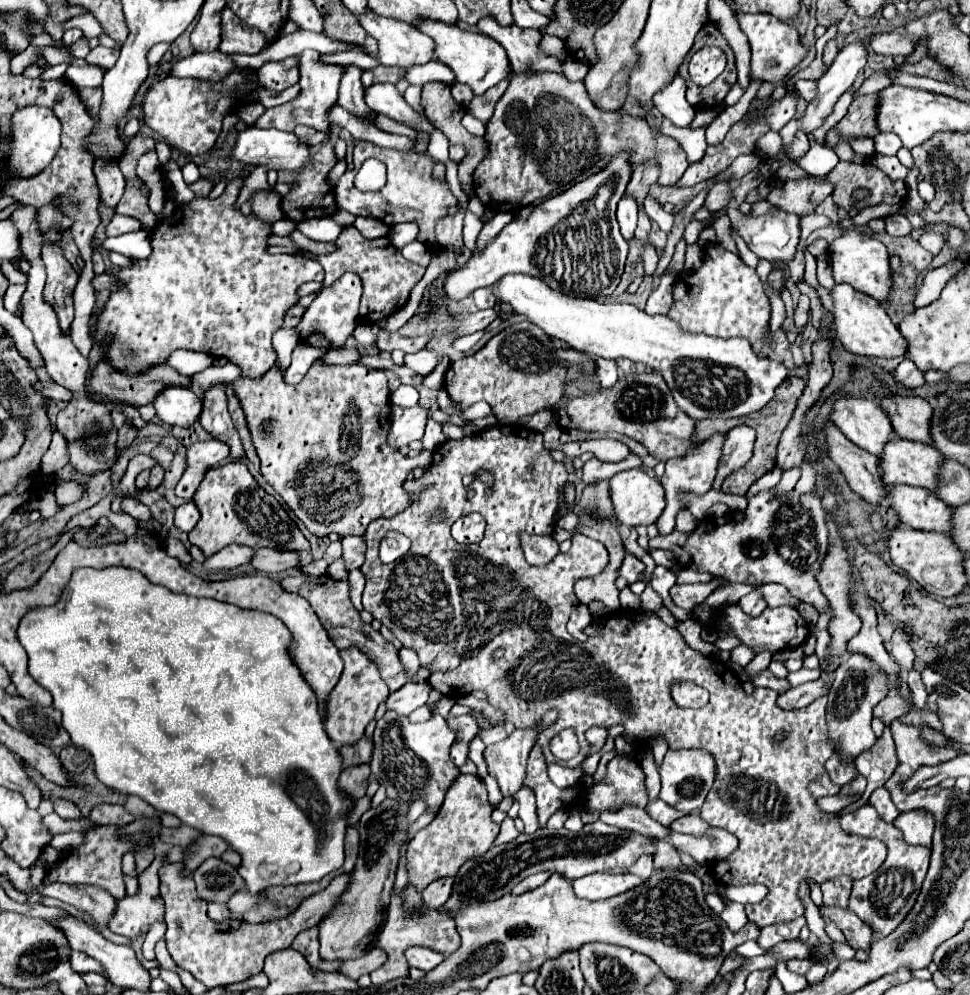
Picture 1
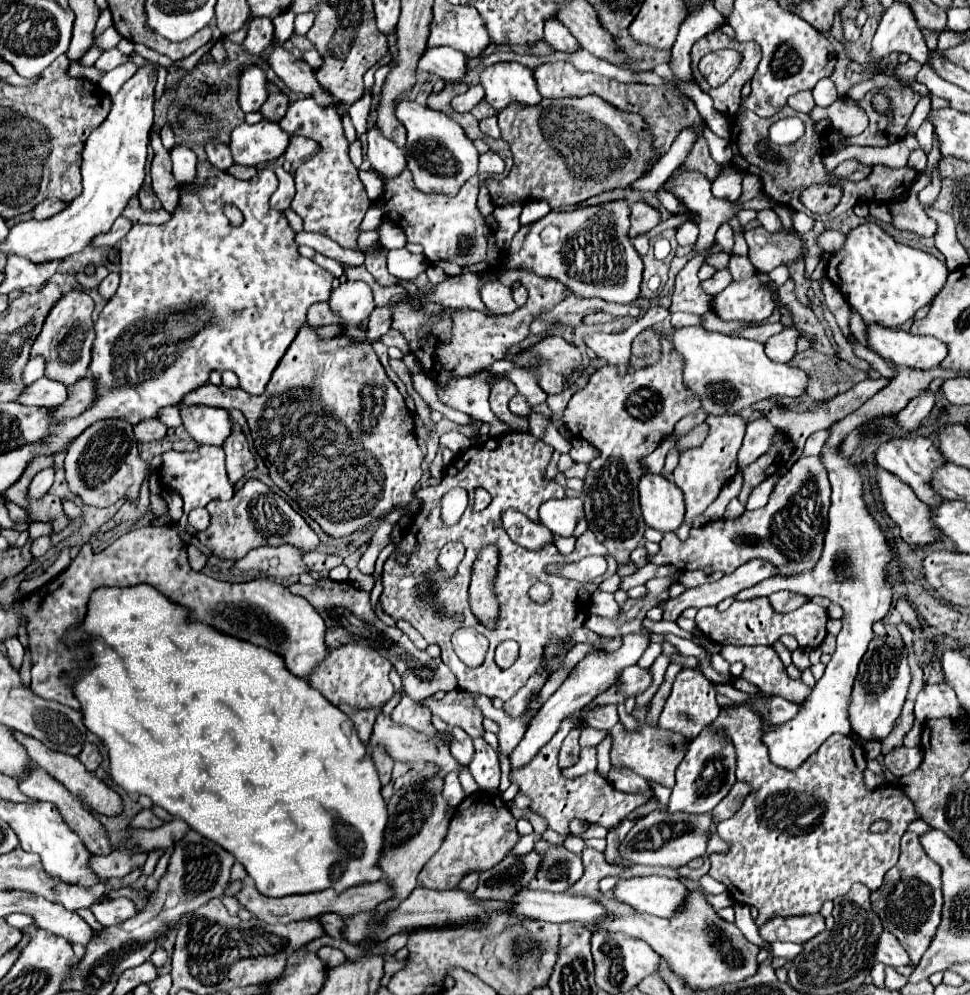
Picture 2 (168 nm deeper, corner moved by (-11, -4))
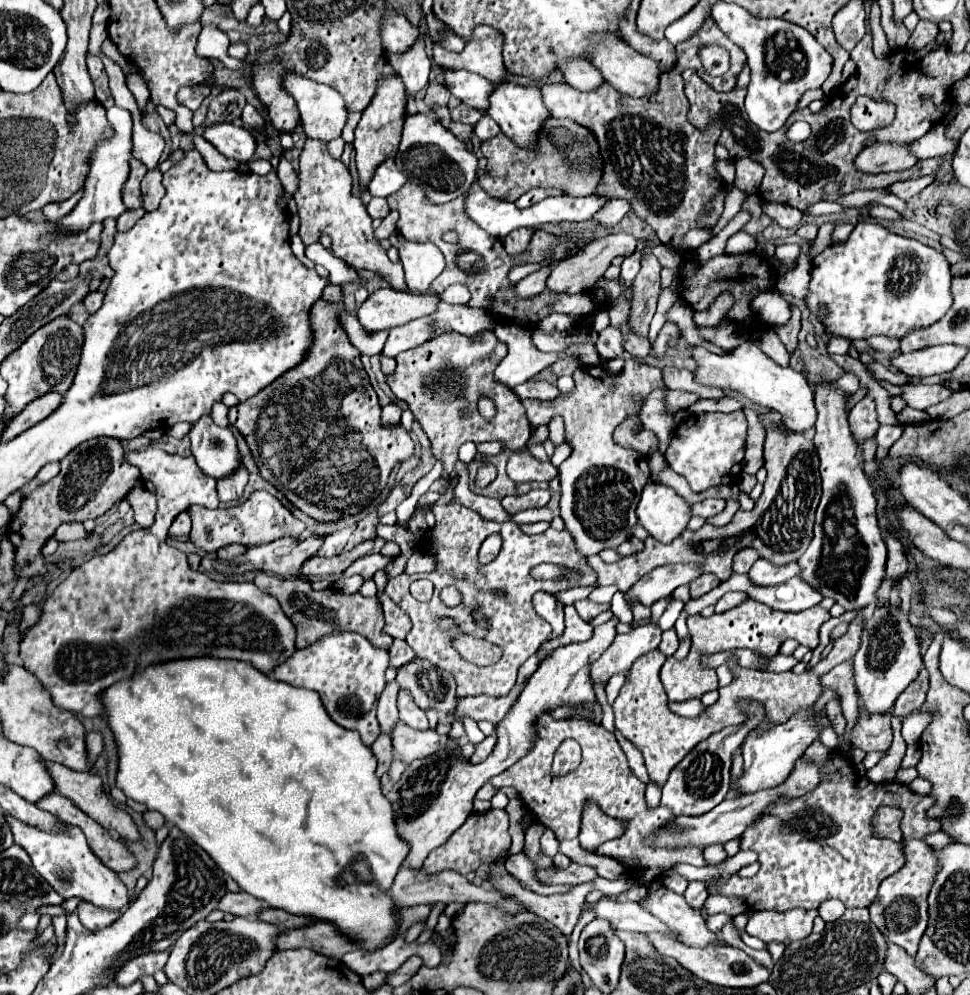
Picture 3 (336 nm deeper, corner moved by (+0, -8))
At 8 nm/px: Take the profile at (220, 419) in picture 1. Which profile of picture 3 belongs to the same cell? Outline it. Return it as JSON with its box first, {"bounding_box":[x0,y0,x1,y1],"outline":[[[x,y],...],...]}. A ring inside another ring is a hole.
{"bounding_box":[218,464,248,502],"outline":[[[240,464],[230,476],[224,476],[218,480],[218,498],[220,502],[230,502],[230,500],[236,500],[244,486],[248,482],[248,470],[244,464]]]}

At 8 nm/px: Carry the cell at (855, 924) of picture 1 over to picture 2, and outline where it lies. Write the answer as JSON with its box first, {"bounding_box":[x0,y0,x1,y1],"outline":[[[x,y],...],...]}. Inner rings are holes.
{"bounding_box":[877,932,911,966],"outline":[[[883,932],[877,944],[877,960],[885,966],[911,966],[911,958],[905,952],[905,948],[899,944],[899,940],[891,932]]]}

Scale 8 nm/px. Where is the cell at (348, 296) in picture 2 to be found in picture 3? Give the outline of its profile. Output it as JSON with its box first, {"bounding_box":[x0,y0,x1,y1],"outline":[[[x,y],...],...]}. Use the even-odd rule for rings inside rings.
{"bounding_box":[322,284,344,306],"outline":[[[328,284],[328,286],[324,288],[324,292],[322,292],[322,298],[324,298],[326,302],[330,302],[330,304],[344,306],[344,290],[342,290],[342,286],[332,286],[332,284]]]}

